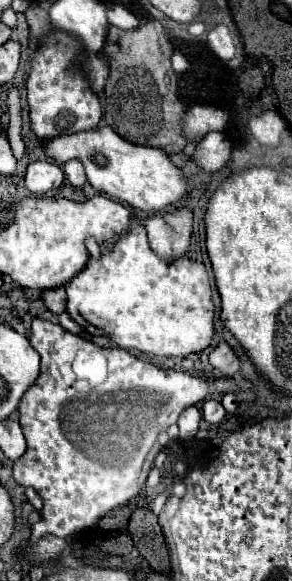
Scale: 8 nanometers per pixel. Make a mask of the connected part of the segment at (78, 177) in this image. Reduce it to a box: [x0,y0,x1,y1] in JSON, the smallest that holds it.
[66,160,86,188]

